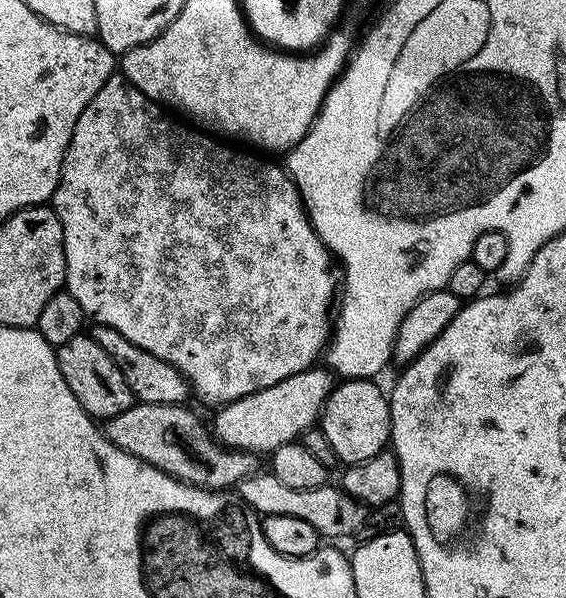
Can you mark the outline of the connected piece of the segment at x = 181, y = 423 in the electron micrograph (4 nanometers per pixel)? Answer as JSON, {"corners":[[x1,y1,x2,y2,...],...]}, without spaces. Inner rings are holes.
{"corners":[[136,401,129,409,125,409,125,413,117,413,117,417,106,420,105,434,109,441,113,441,113,445,117,445,125,453,169,473,174,479,180,479,183,483,192,483,194,487,231,489,241,480,256,474,256,456,252,452,237,451,216,441,208,424,206,427,189,408,190,406,187,405,149,405]]}

